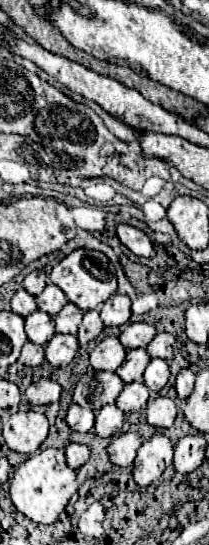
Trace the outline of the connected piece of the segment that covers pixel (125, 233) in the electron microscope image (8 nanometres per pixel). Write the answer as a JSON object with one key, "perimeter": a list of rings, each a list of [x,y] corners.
{"perimeter":[[[119,224],[117,226],[117,236],[121,240],[121,244],[125,244],[135,256],[143,256],[149,258],[155,254],[153,250],[153,242],[149,240],[149,236],[129,224]]]}

